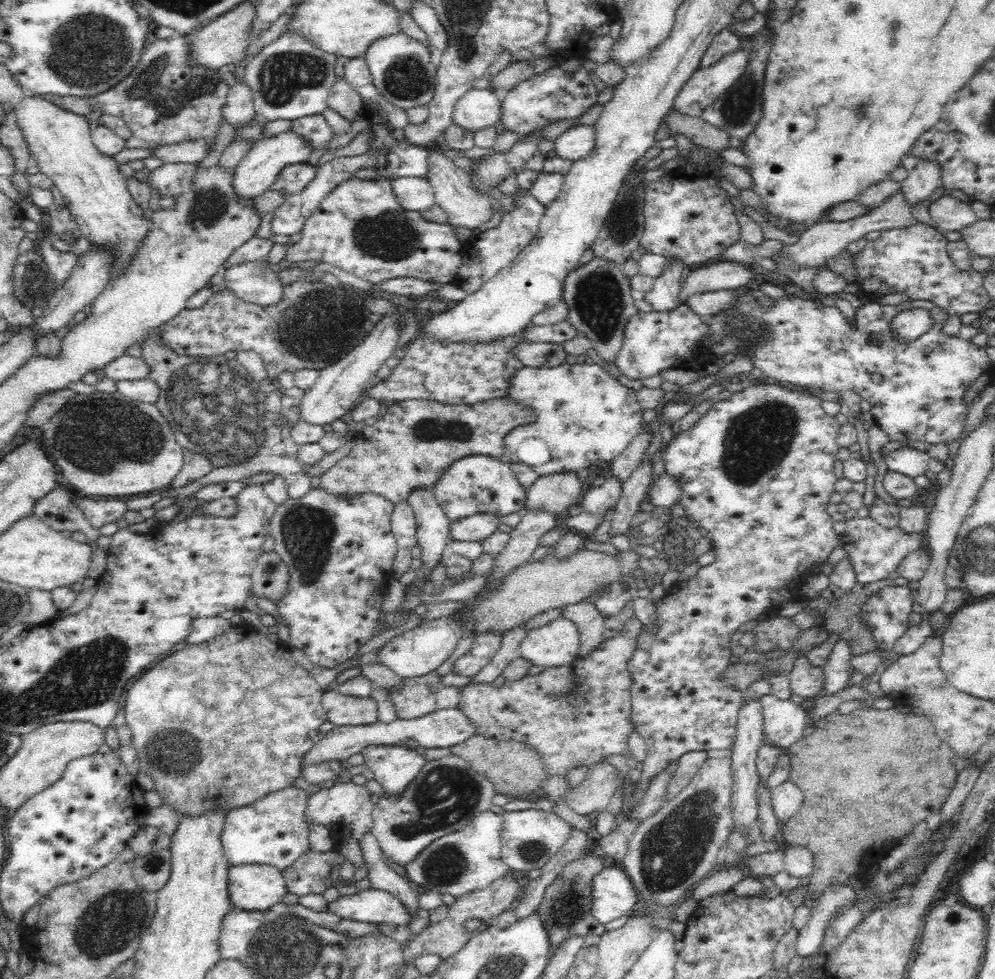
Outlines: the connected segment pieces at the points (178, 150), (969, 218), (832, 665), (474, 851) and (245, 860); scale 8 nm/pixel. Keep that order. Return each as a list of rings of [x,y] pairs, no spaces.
[[[204,139],[151,147],[151,156],[162,163],[200,163],[208,154],[208,142]]]
[[[942,195],[929,207],[930,217],[935,227],[941,232],[959,231],[977,222],[971,206],[956,200],[952,195]]]
[[[845,639],[836,642],[826,665],[822,667],[822,671],[824,671],[824,688],[819,694],[834,694],[834,692],[838,692],[838,690],[848,686],[854,658],[851,653],[850,642]]]
[[[490,810],[474,815],[470,824],[454,833],[435,838],[408,864],[404,864],[406,880],[418,884],[426,891],[436,890],[440,895],[449,894],[455,898],[486,888],[496,879],[509,874],[510,868],[500,856],[502,825],[500,814]]]
[[[300,788],[278,790],[248,806],[227,812],[221,834],[224,854],[231,866],[244,864],[270,864],[284,870],[292,866],[308,848],[308,823],[306,800],[308,794]]]

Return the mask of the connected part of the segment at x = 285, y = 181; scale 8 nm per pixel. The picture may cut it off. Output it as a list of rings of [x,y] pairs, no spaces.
[[[299,163],[285,167],[281,174],[278,174],[277,180],[269,189],[271,192],[280,192],[285,198],[292,198],[300,194],[302,190],[309,186],[318,174],[318,167],[307,163]]]

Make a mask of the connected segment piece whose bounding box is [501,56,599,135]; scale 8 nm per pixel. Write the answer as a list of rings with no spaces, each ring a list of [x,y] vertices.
[[[585,56],[578,57],[578,60],[581,64],[574,72],[562,70],[559,62],[556,62],[552,68],[534,74],[510,88],[501,101],[501,120],[504,128],[519,135],[530,134],[532,130],[540,130],[542,126],[551,125],[556,120],[576,118],[597,102],[599,92],[588,76],[588,70],[583,67]]]

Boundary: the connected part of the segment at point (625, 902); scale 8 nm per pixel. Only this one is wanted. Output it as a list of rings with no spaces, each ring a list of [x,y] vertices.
[[[607,865],[593,876],[590,913],[602,925],[629,915],[638,901],[636,889],[622,866]]]

